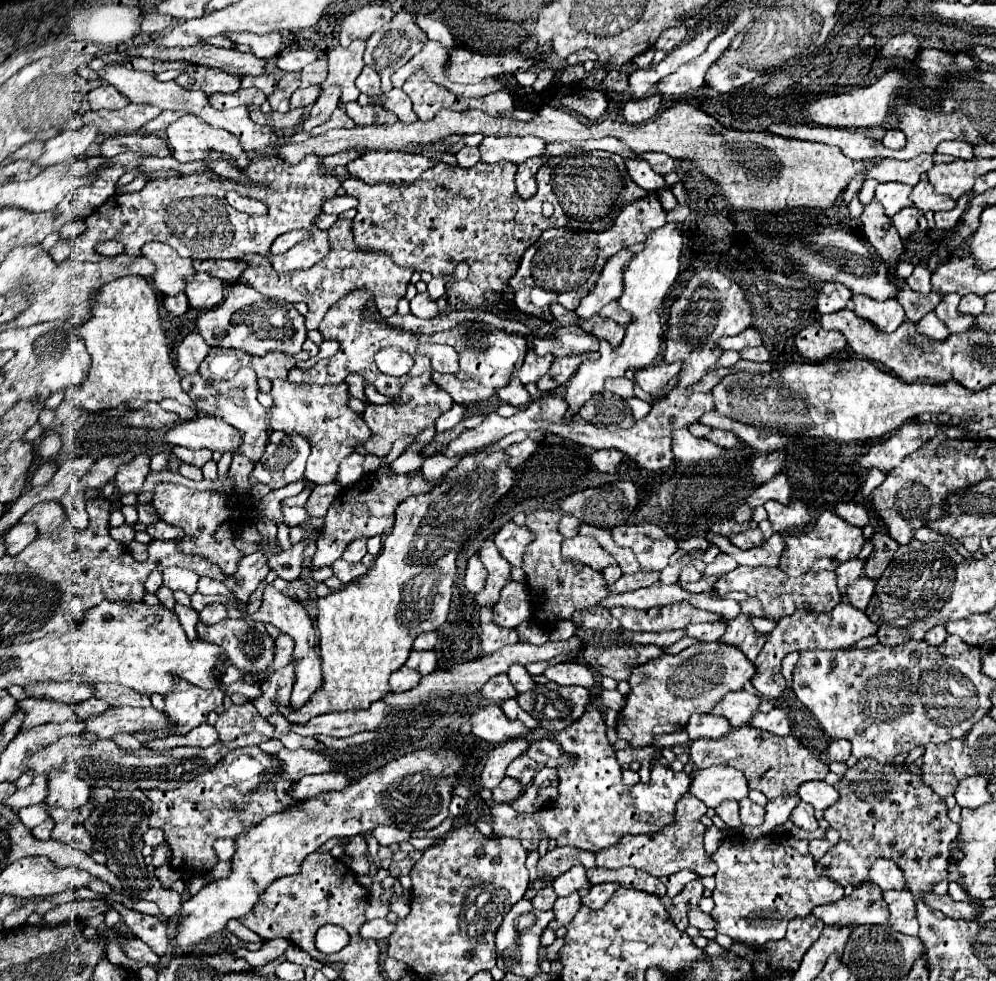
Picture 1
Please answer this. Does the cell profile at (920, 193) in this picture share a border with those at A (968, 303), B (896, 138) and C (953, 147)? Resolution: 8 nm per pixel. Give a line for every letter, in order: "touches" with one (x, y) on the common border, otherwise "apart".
A: apart
B: apart
C: apart

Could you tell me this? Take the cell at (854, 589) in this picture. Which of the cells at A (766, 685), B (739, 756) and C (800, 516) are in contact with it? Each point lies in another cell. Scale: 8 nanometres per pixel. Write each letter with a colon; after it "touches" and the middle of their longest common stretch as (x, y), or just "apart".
A: touches (855, 606)
B: apart
C: apart

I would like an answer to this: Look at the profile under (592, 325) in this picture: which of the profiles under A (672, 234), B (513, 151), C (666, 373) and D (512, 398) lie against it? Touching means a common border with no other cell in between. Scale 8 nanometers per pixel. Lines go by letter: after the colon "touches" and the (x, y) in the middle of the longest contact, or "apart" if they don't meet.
A: touches (609, 342)
B: apart
C: apart
D: apart

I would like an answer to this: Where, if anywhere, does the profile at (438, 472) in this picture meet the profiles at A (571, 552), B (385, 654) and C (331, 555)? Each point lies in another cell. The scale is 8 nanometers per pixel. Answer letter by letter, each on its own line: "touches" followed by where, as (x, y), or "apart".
A: apart
B: touches (455, 465)
C: touches (430, 480)

